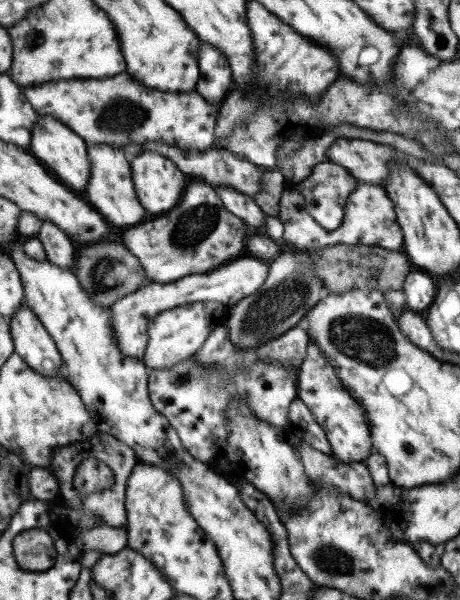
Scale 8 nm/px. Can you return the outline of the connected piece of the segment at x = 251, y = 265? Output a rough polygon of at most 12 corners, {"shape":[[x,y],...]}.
{"shape":[[237,257],[173,283],[145,283],[109,306],[120,354],[141,360],[147,324],[193,302],[253,295],[268,263]]}

